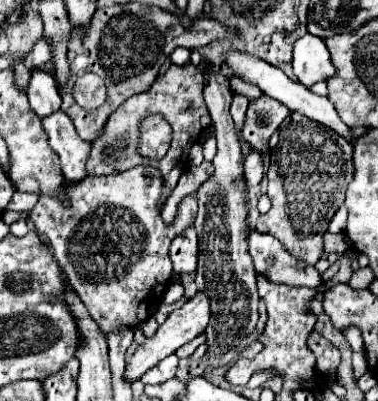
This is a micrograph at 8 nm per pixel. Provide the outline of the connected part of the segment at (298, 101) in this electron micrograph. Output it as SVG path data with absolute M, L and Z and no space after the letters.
M230 51L230 53L226 53L226 63L234 69L234 73L236 73L238 77L242 77L242 79L248 81L248 83L258 85L258 87L262 89L262 93L266 93L266 95L270 95L270 97L282 101L290 111L298 111L298 113L302 113L304 117L308 117L308 119L312 119L312 121L316 121L316 123L320 123L320 125L324 125L324 127L328 127L328 129L334 129L340 137L344 137L344 139L350 141L350 143L356 141L356 137L350 133L350 127L340 121L340 117L338 117L338 113L336 113L336 109L334 109L334 105L332 105L332 101L330 101L328 97L318 97L318 95L314 95L314 93L312 93L310 89L306 89L304 85L298 85L298 81L288 79L278 67L272 67L272 65L266 65L264 61L258 61L258 57L246 57L246 53Z

